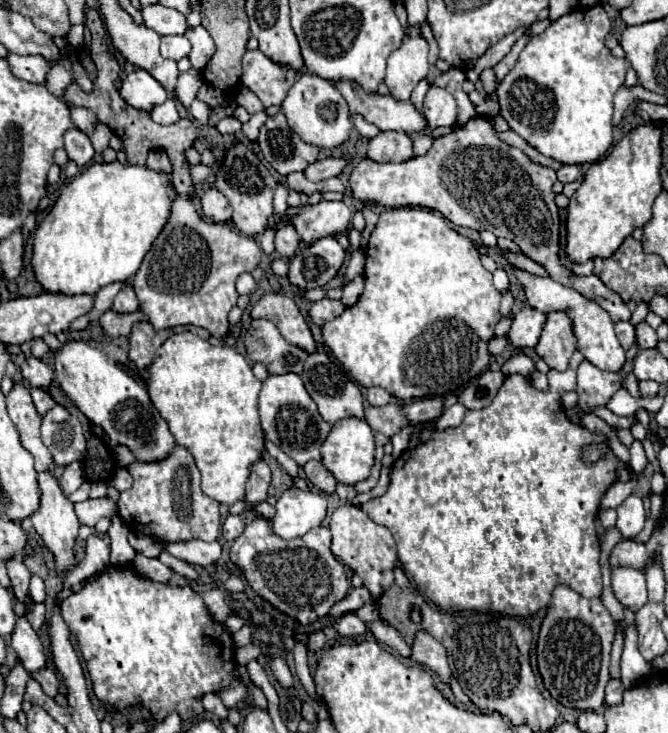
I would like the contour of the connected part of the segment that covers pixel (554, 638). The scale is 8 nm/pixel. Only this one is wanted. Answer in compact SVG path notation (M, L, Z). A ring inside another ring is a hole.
M557 585L547 605L547 615L541 623L539 639L537 639L537 667L543 677L545 689L551 693L551 697L565 707L575 707L581 711L587 711L587 709L595 711L603 707L605 685L611 679L609 677L609 653L611 653L613 639L615 639L615 621L605 609L605 605L601 603L601 597L585 599L577 595L573 589L565 585Z

